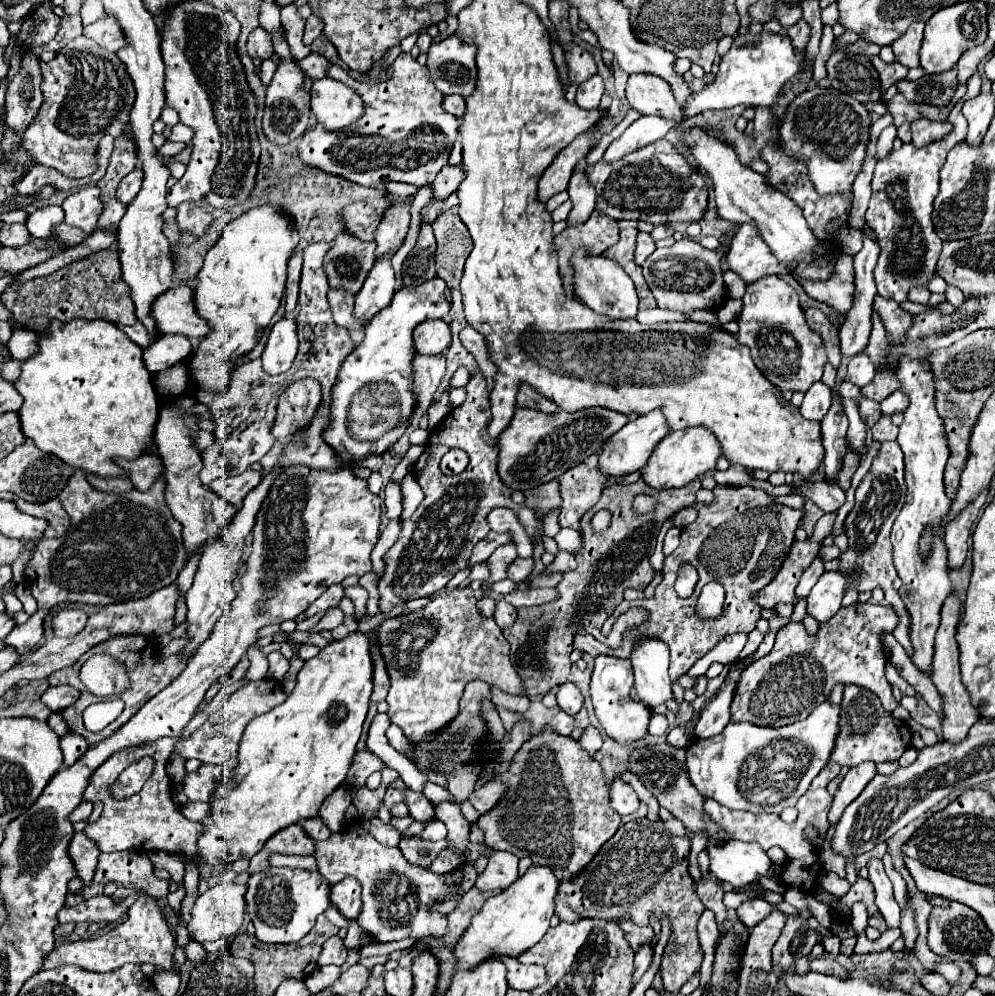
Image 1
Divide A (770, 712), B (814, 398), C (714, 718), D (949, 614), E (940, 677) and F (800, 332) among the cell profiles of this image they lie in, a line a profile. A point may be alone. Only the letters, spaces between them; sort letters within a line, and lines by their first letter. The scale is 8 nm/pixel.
A
B
C
D E
F

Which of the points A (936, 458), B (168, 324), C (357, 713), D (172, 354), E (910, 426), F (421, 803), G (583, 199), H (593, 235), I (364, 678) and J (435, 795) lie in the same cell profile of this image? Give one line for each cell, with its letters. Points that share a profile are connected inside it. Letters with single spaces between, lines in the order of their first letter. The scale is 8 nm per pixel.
A E
B
C I
D
F
G
H
J

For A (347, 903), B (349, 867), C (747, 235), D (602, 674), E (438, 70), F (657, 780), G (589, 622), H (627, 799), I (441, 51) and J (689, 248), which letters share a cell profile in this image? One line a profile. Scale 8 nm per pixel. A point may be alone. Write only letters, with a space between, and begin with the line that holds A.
A
B
C
D
E I
F
G
H
J

